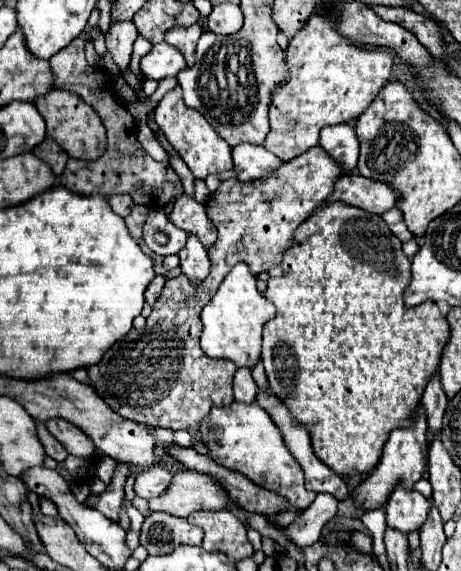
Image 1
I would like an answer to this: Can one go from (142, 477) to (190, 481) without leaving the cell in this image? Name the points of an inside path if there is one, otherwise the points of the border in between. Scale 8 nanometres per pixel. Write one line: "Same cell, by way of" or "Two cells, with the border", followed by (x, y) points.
Two cells, with the border (149, 501), (151, 498), (160, 496), (167, 490), (173, 475)

